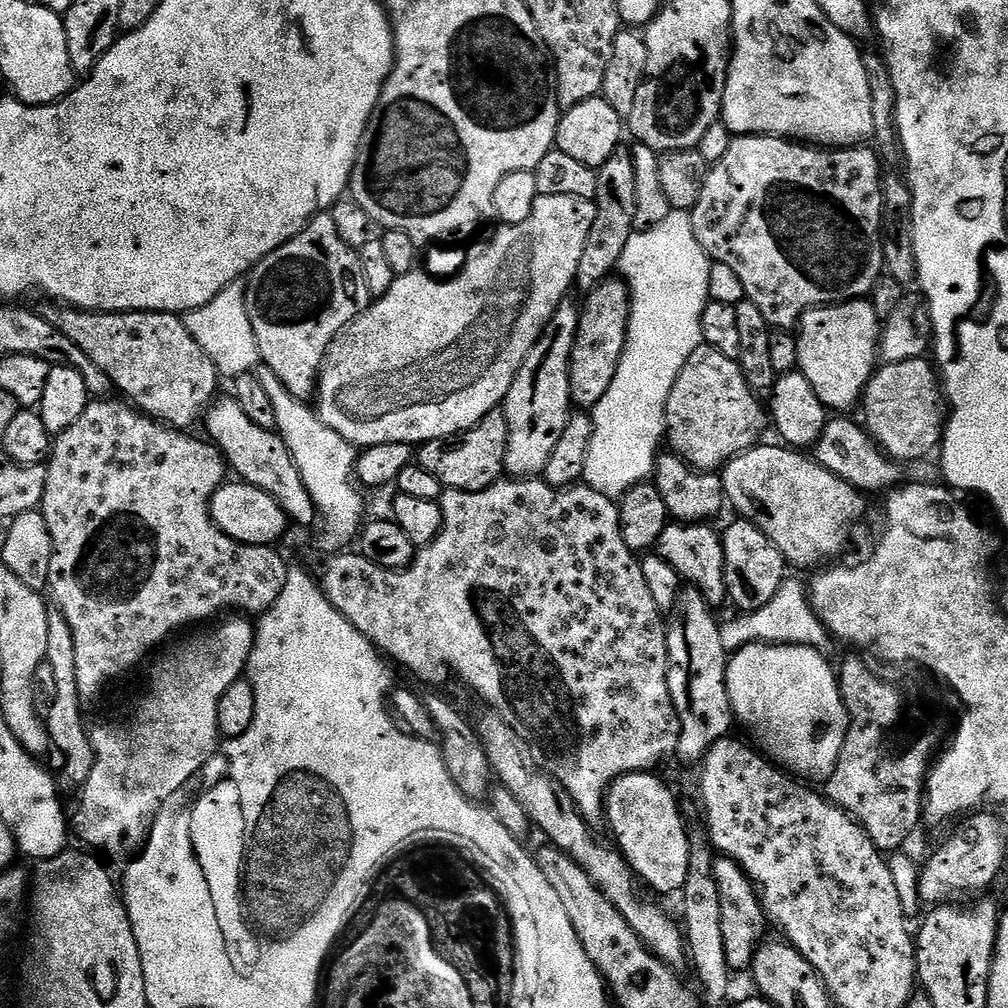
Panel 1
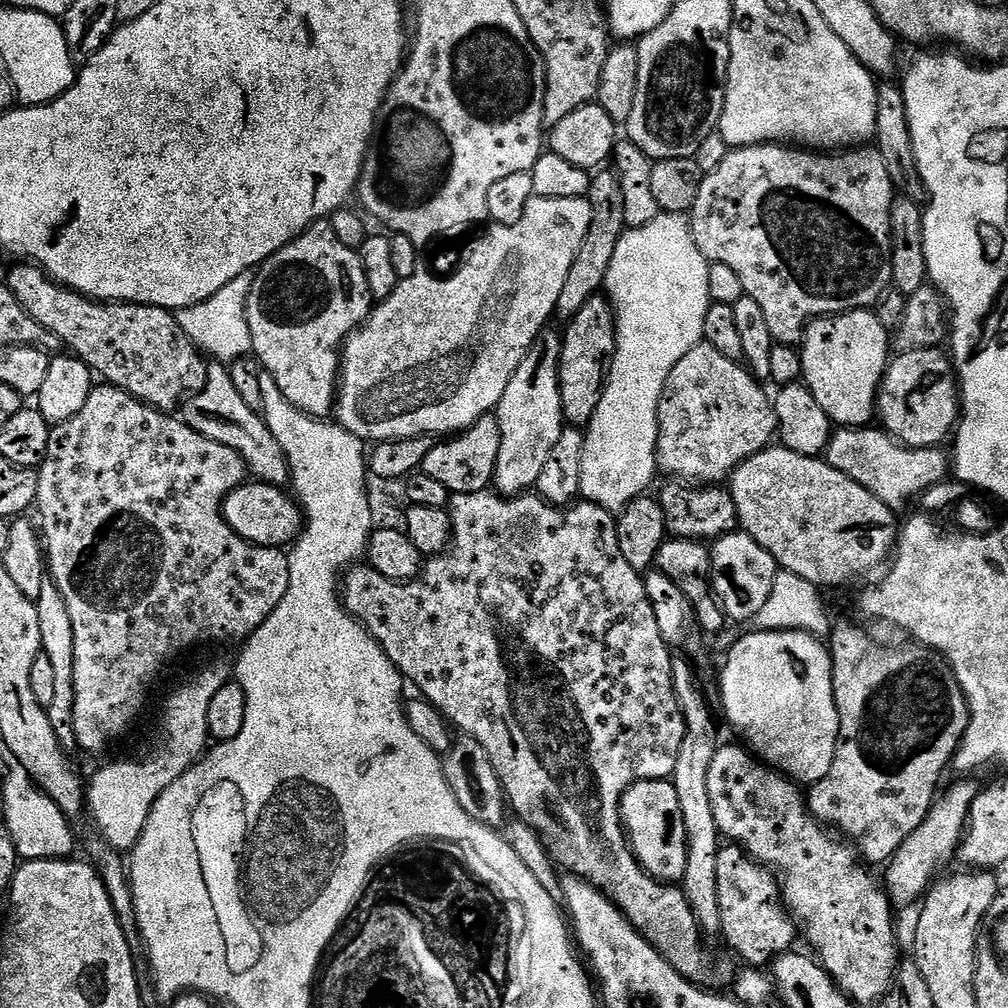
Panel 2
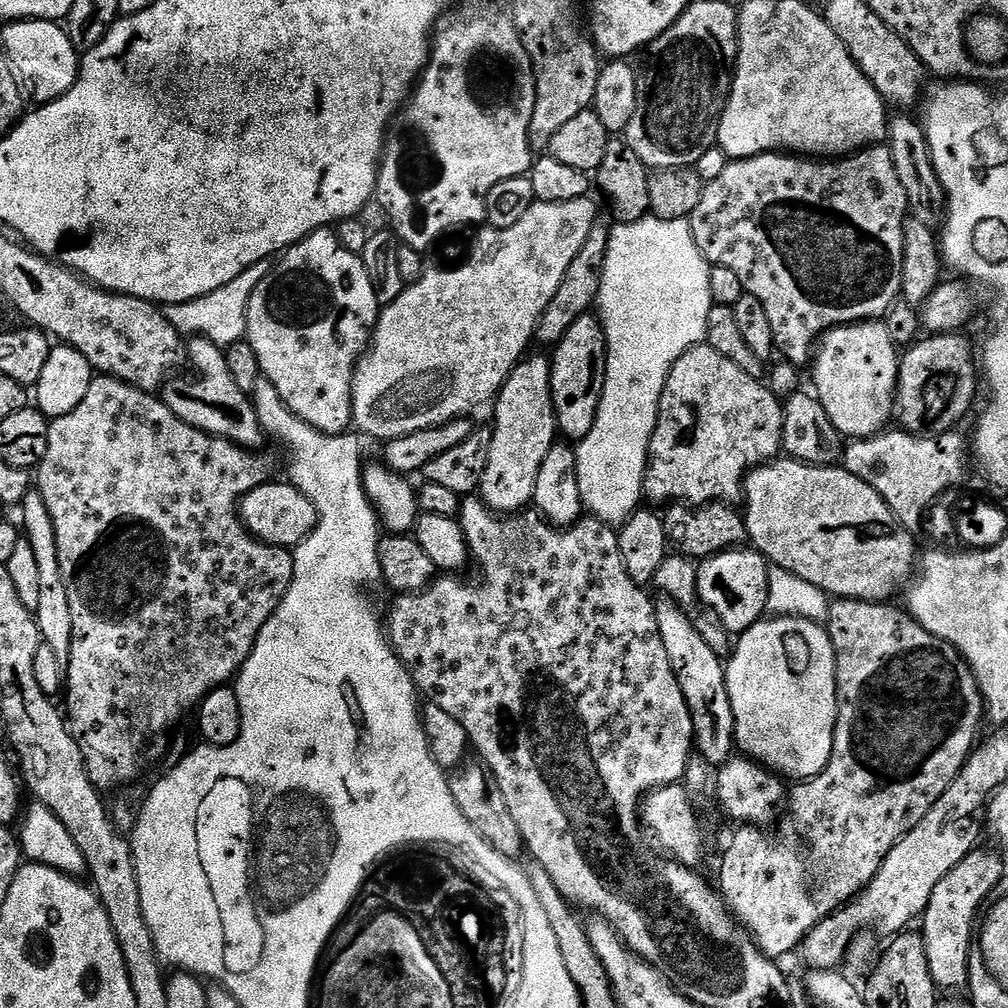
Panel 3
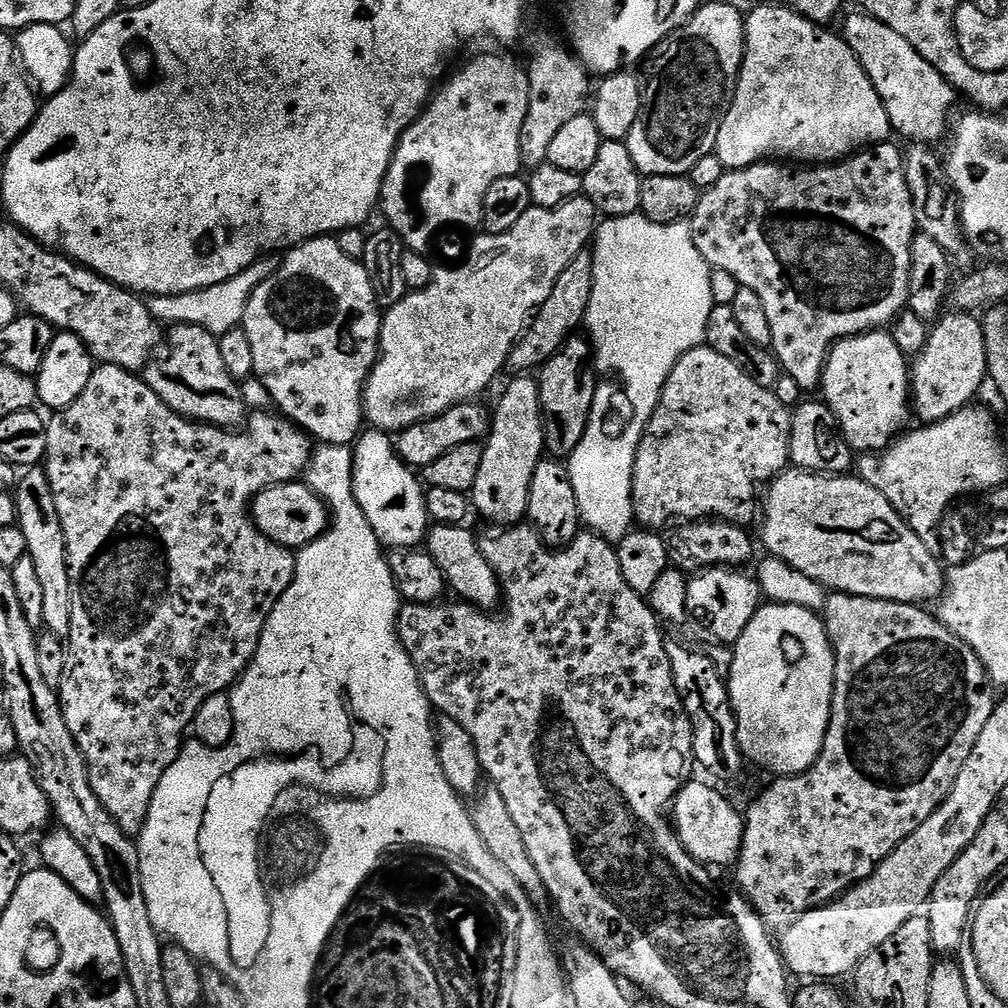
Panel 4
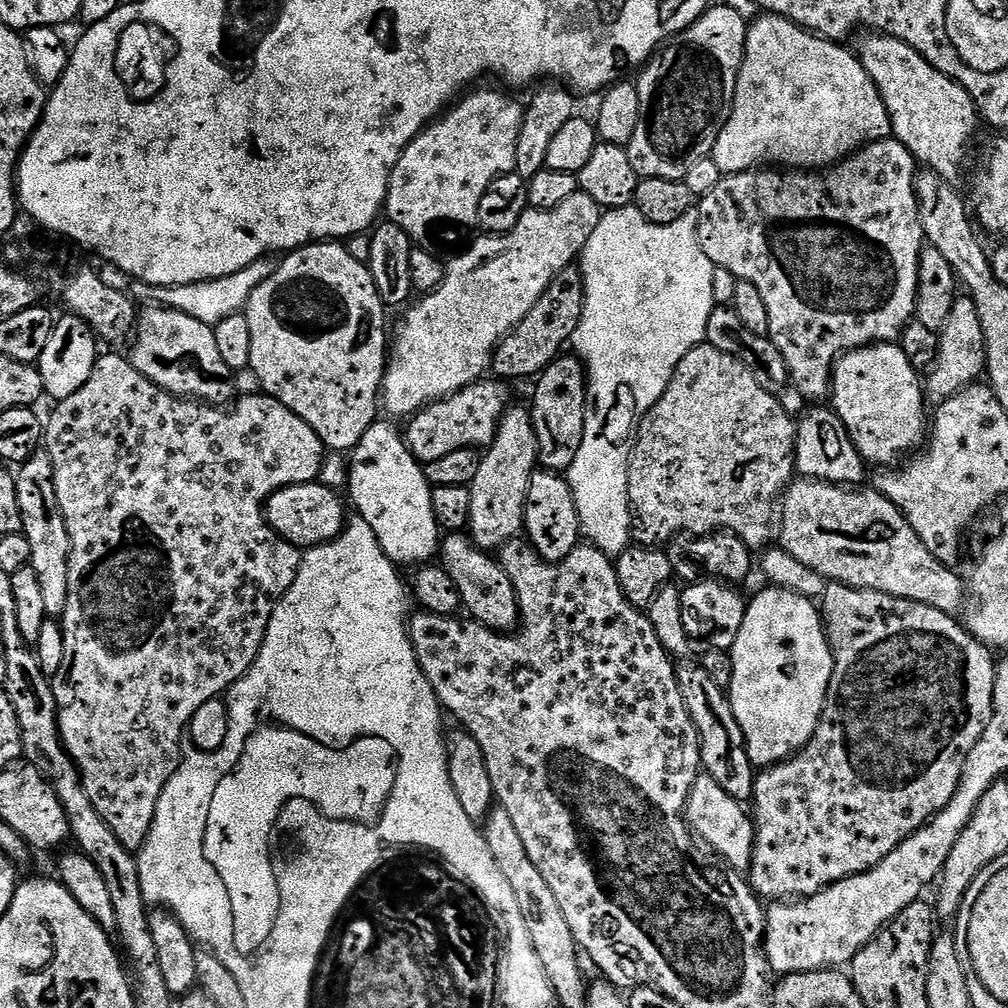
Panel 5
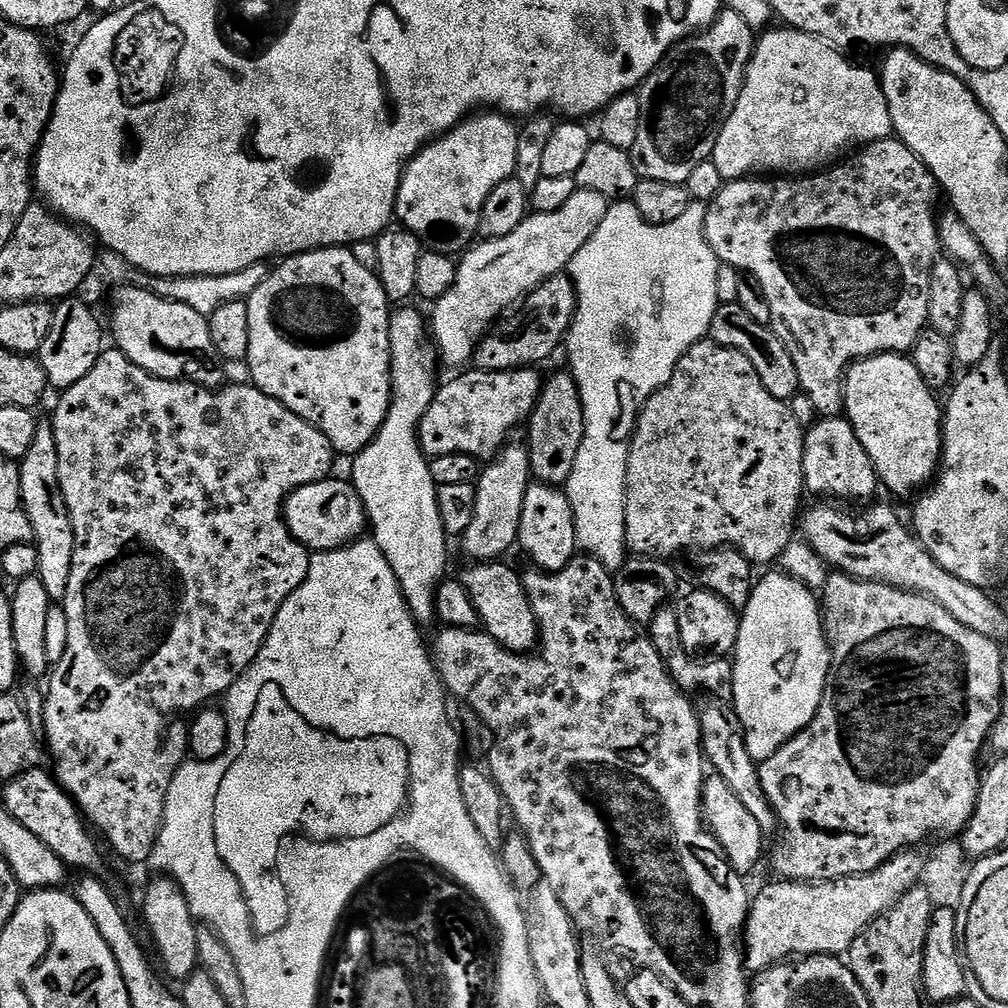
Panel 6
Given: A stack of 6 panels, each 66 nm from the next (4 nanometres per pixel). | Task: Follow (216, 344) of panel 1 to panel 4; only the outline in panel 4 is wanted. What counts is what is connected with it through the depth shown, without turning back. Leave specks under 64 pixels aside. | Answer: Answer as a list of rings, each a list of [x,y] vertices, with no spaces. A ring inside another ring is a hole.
[[[276,254],[262,256],[255,260],[242,274],[234,274],[226,282],[218,282],[218,286],[206,286],[202,290],[190,290],[186,294],[162,294],[147,297],[146,303],[150,314],[161,325],[193,324],[202,326],[210,334],[220,337],[230,330],[241,327],[244,323],[246,306],[252,297],[252,291],[268,276],[273,276],[280,269],[281,257]]]

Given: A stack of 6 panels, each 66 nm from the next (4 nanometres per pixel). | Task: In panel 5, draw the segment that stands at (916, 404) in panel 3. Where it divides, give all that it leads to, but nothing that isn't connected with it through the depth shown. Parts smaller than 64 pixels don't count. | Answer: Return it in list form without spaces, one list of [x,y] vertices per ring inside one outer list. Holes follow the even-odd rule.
[[[957,295],[950,310],[950,318],[946,318],[946,326],[938,335],[940,345],[936,351],[936,359],[926,376],[926,388],[931,395],[933,392],[937,396],[937,401],[943,402],[967,388],[969,384],[977,383],[986,372],[986,338],[982,334],[982,321],[978,318],[978,306],[974,306],[971,296]]]

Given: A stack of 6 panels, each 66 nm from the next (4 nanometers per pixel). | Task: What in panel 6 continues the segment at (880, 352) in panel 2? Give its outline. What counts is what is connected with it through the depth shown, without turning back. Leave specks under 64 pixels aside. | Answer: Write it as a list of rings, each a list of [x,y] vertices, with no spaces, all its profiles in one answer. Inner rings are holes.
[[[884,352],[851,364],[844,376],[844,411],[848,425],[854,430],[862,450],[870,454],[870,462],[876,471],[877,481],[884,484],[896,496],[915,497],[917,492],[933,481],[940,467],[944,450],[944,417],[942,404],[936,401],[937,393],[918,374],[918,366],[907,356],[898,352]]]

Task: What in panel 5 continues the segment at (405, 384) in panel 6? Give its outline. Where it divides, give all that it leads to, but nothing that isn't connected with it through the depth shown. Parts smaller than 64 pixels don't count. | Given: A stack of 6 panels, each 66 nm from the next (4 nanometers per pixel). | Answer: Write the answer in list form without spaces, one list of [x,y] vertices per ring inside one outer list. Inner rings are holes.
[[[377,419],[375,424],[362,434],[362,442],[353,448],[348,460],[348,482],[346,485],[346,496],[356,507],[355,515],[365,520],[374,530],[378,538],[378,546],[397,566],[412,564],[411,566],[423,566],[437,559],[442,543],[442,530],[436,521],[434,506],[432,505],[433,487],[428,483],[424,473],[424,465],[417,460],[416,456],[408,448],[405,433],[400,432],[387,419]]]

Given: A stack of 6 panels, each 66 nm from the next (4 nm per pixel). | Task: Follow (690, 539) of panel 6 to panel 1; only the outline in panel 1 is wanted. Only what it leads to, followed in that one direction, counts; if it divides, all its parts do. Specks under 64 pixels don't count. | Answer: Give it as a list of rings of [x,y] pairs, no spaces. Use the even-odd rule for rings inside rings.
[[[707,346],[694,350],[686,366],[682,366],[670,390],[670,398],[666,402],[664,427],[667,447],[692,468],[701,472],[712,474],[723,469],[735,456],[740,456],[761,443],[760,435],[764,432],[764,420],[766,424],[766,408],[756,400],[759,400],[757,395],[749,387],[739,363],[733,357]]]

